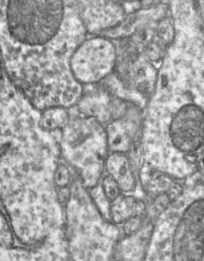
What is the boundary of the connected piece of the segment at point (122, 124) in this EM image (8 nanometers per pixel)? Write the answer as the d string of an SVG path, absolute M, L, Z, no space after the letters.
M128 104L126 114L105 125L107 145L110 153L127 154L135 136L140 132L143 113L134 104Z

